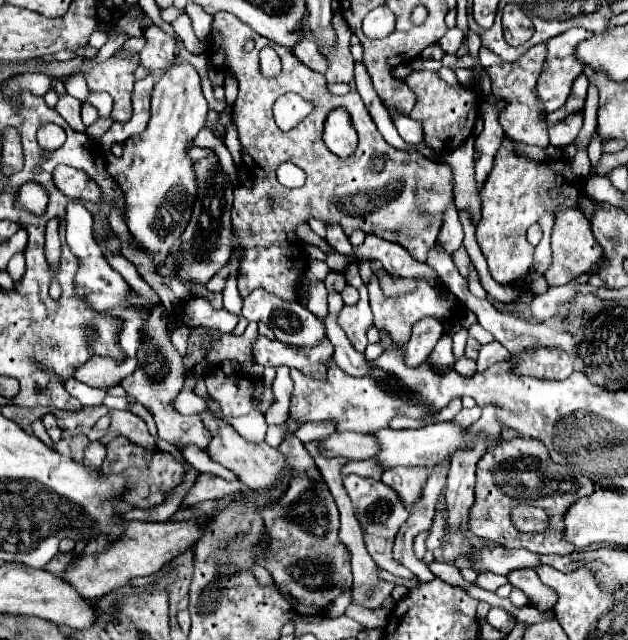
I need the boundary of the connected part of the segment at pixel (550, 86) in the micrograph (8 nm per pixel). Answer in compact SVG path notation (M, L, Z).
M574 27L546 43L548 55L538 79L538 99L544 103L546 113L560 109L570 97L570 87L582 73L582 65L574 61L574 49L586 37L592 37L592 33Z

